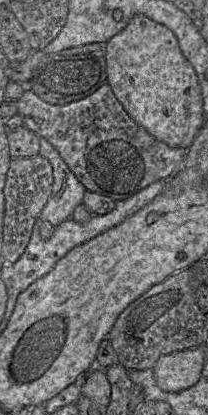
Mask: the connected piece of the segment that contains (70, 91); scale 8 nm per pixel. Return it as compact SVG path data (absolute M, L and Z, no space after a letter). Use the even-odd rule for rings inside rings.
M46 54L30 81L31 91L51 105L67 105L93 94L107 83L106 59L96 54L61 56Z

